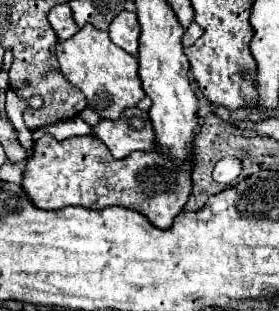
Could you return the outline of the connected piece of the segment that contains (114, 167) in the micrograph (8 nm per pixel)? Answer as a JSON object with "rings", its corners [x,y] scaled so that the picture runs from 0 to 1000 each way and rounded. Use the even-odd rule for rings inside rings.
{"rings":[[[165,431],[122,463],[122,489],[93,521],[79,605],[93,630],[122,643],[129,669],[151,675],[208,675],[229,662],[301,662],[330,675],[444,662],[495,675],[538,720],[595,740],[688,624],[681,534],[681,521],[631,534],[581,489],[473,489],[416,514],[337,437],[272,437],[208,457]]]}

